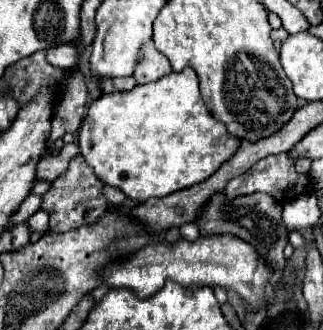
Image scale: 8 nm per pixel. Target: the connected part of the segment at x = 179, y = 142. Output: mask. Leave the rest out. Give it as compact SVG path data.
M193 69L171 73L147 85L135 85L131 91L101 95L89 105L77 143L95 175L105 185L121 189L129 199L135 201L165 197L173 191L205 181L239 147L239 139L227 135L227 131L217 123L217 119L213 119L213 115L209 115L207 107L203 105L199 95L199 79Z

